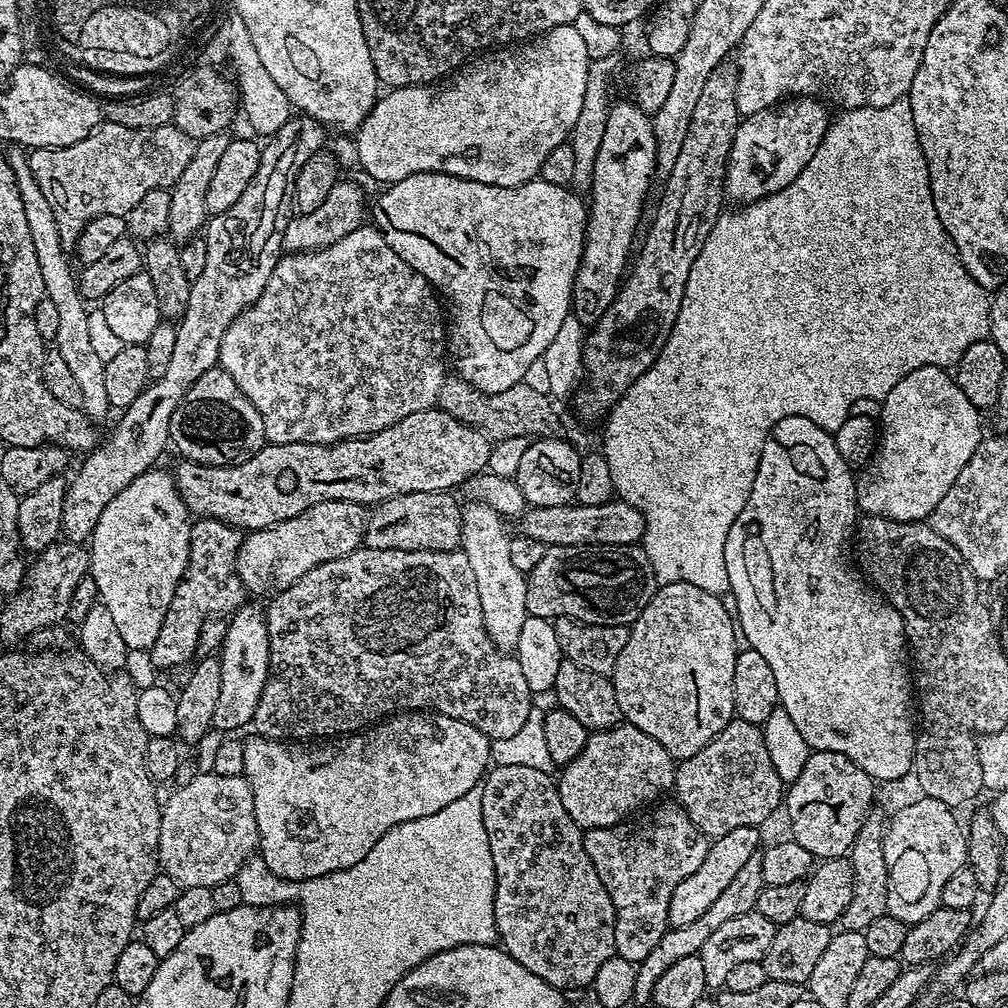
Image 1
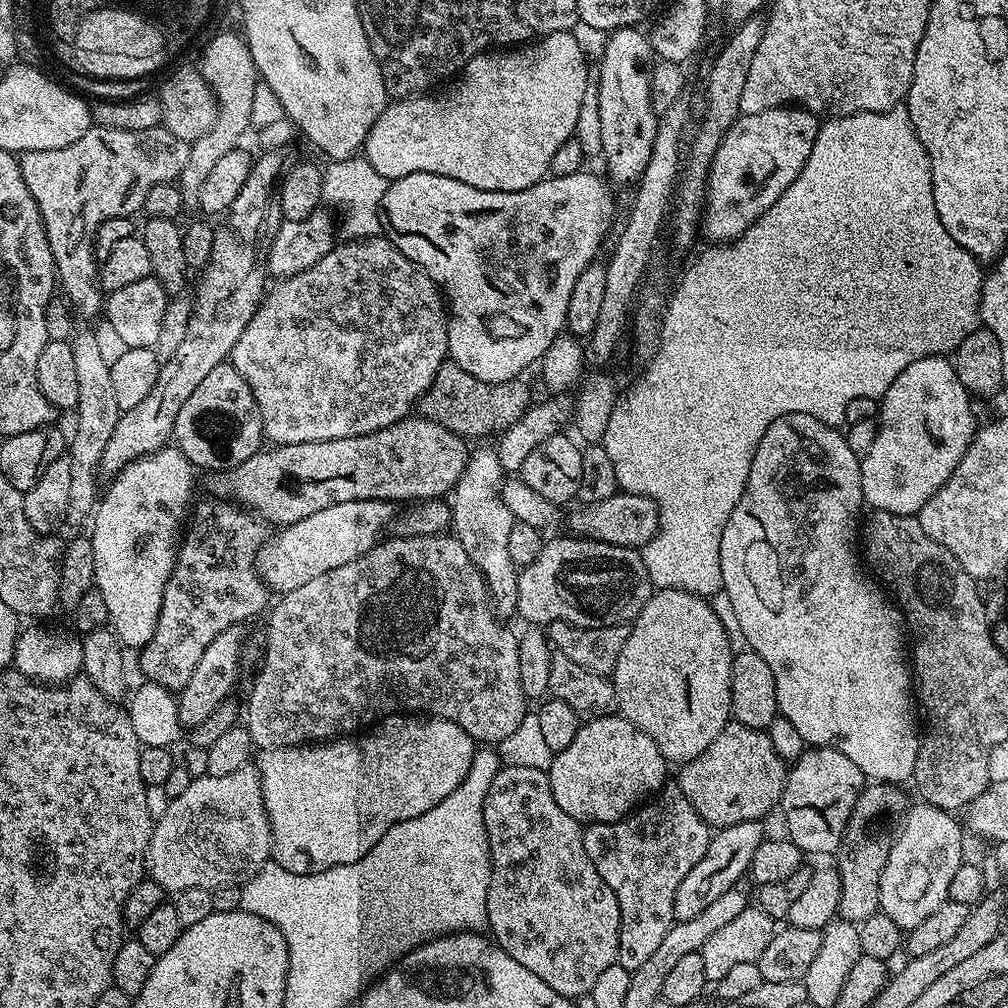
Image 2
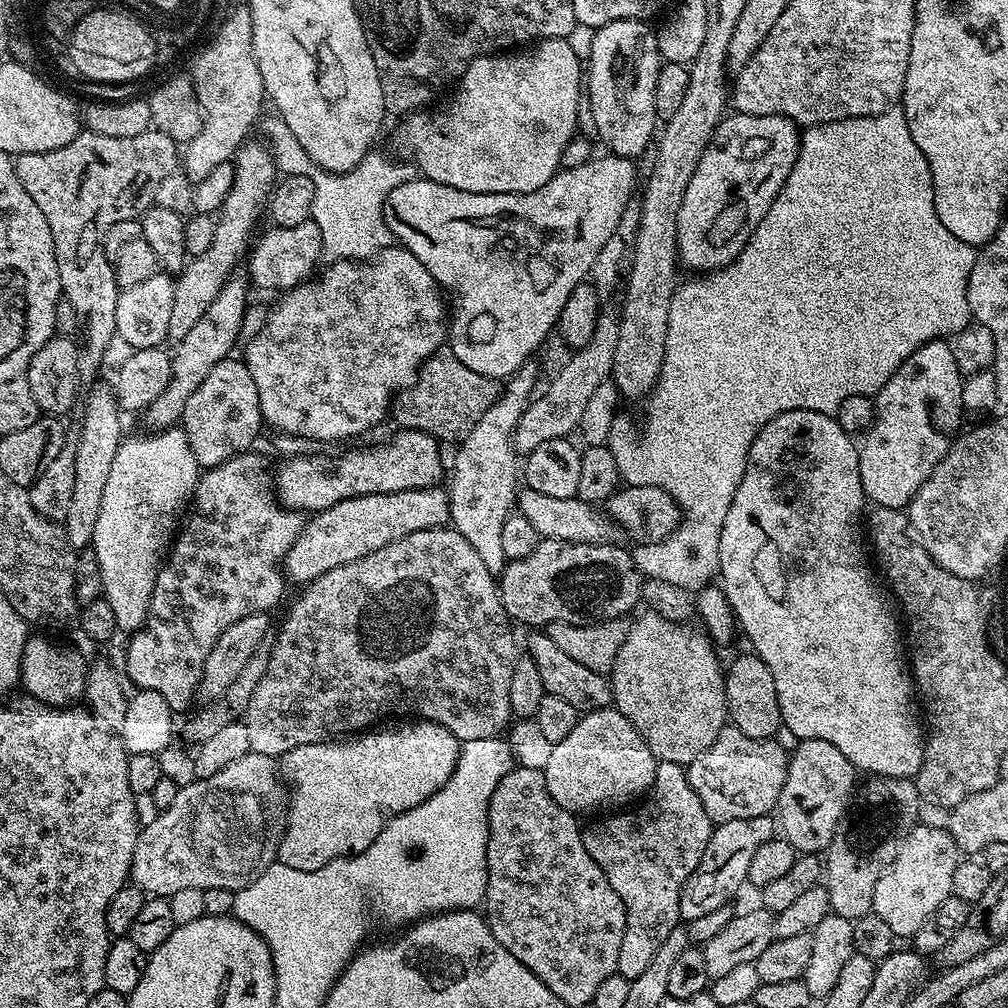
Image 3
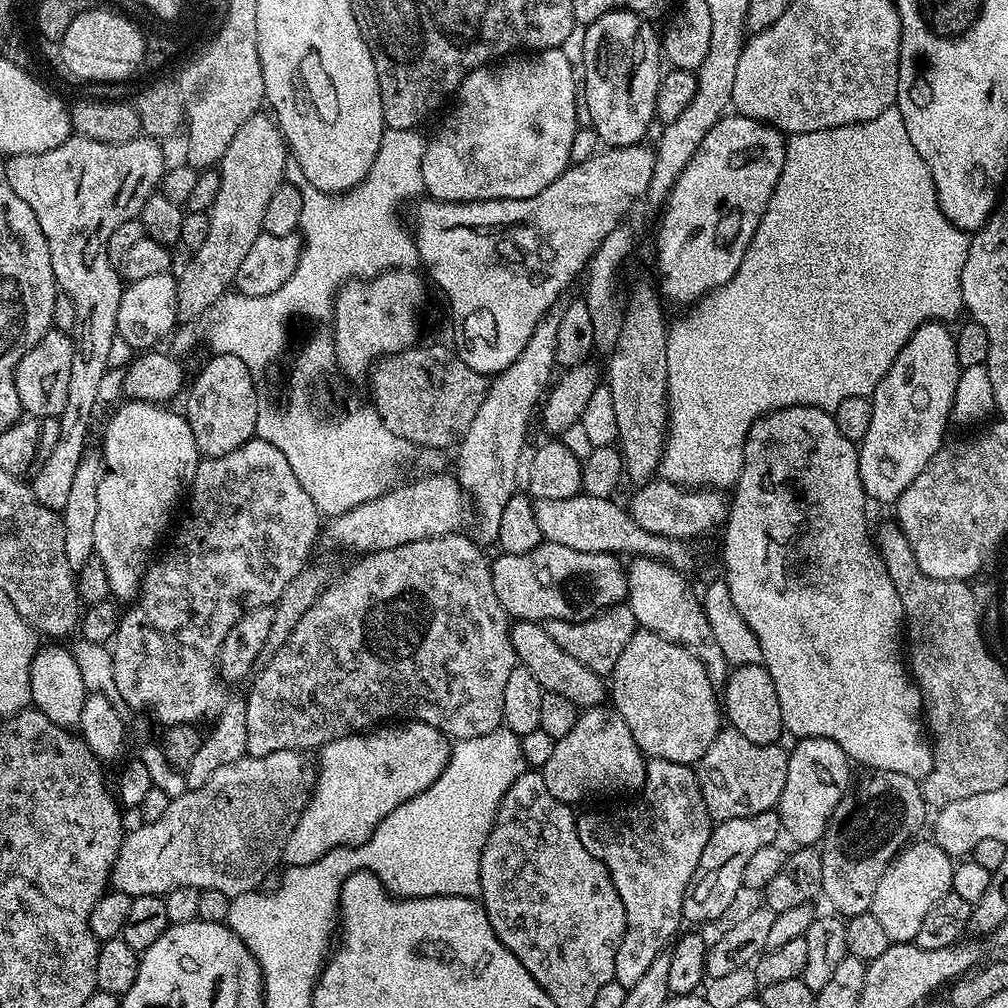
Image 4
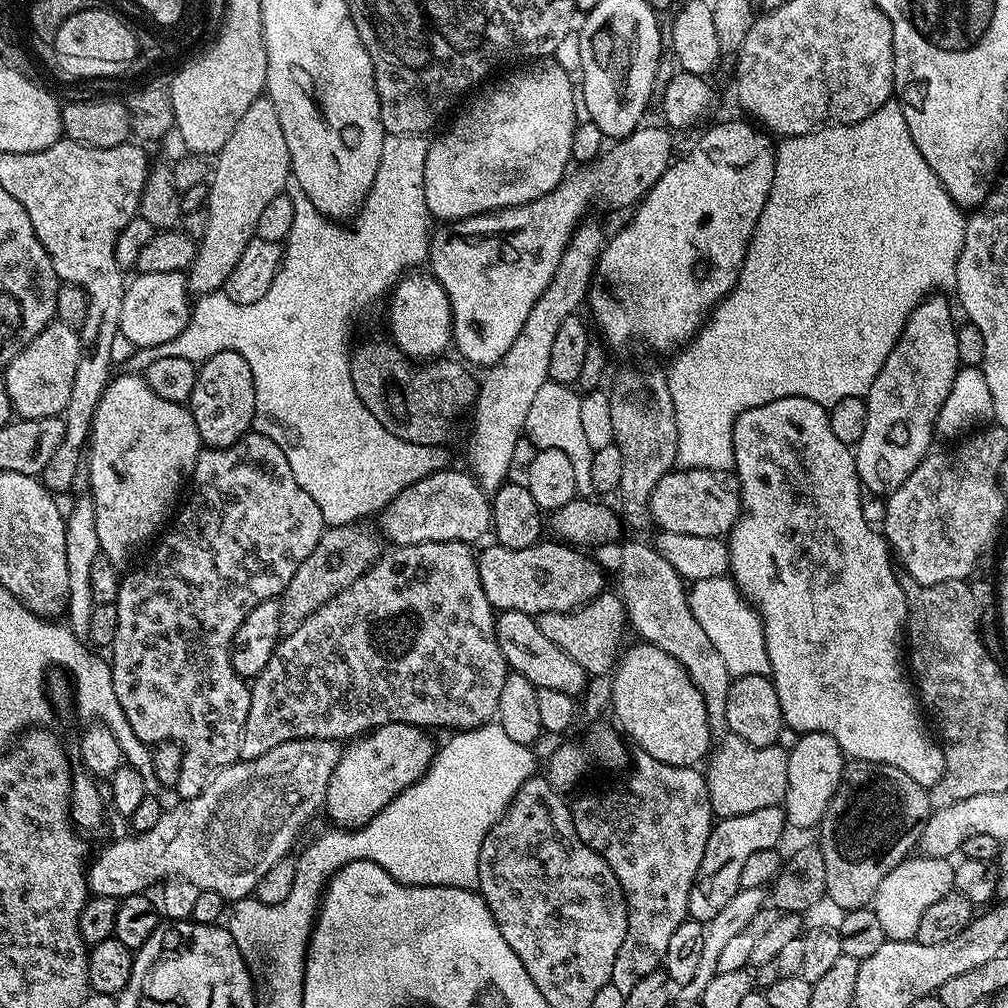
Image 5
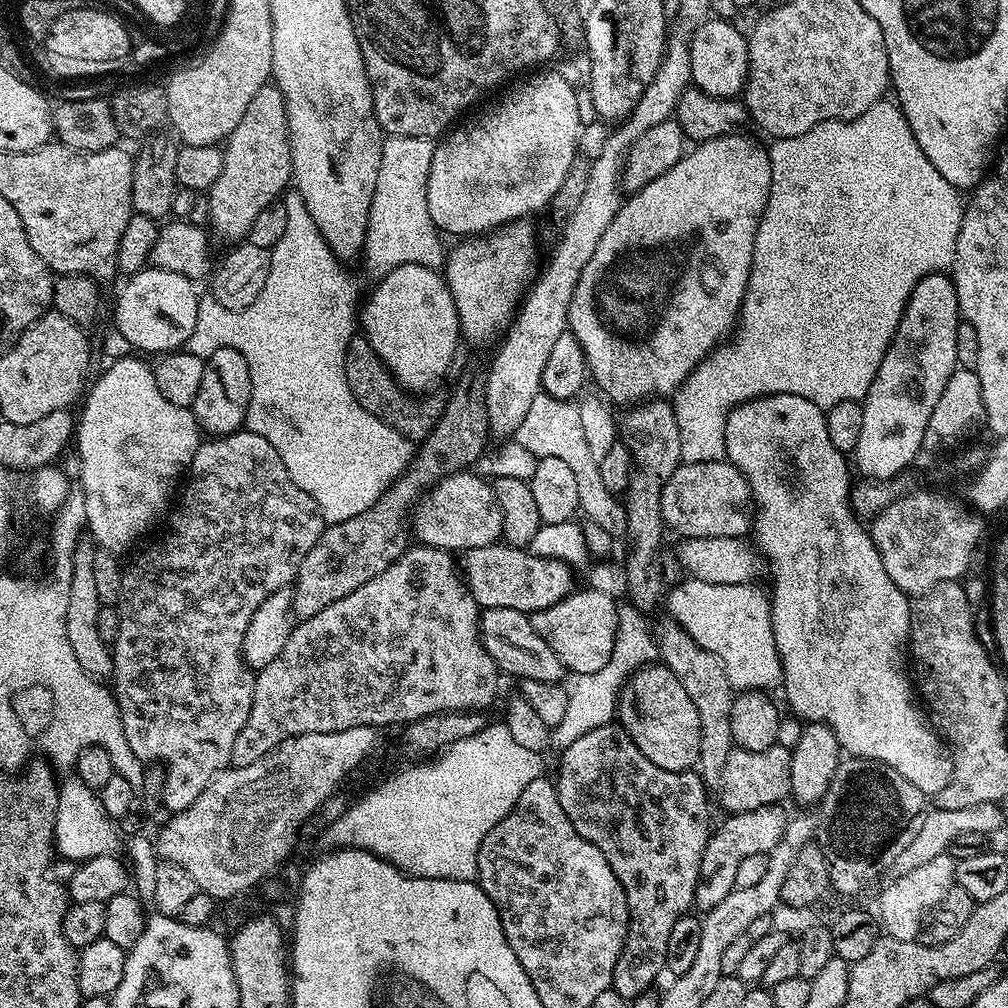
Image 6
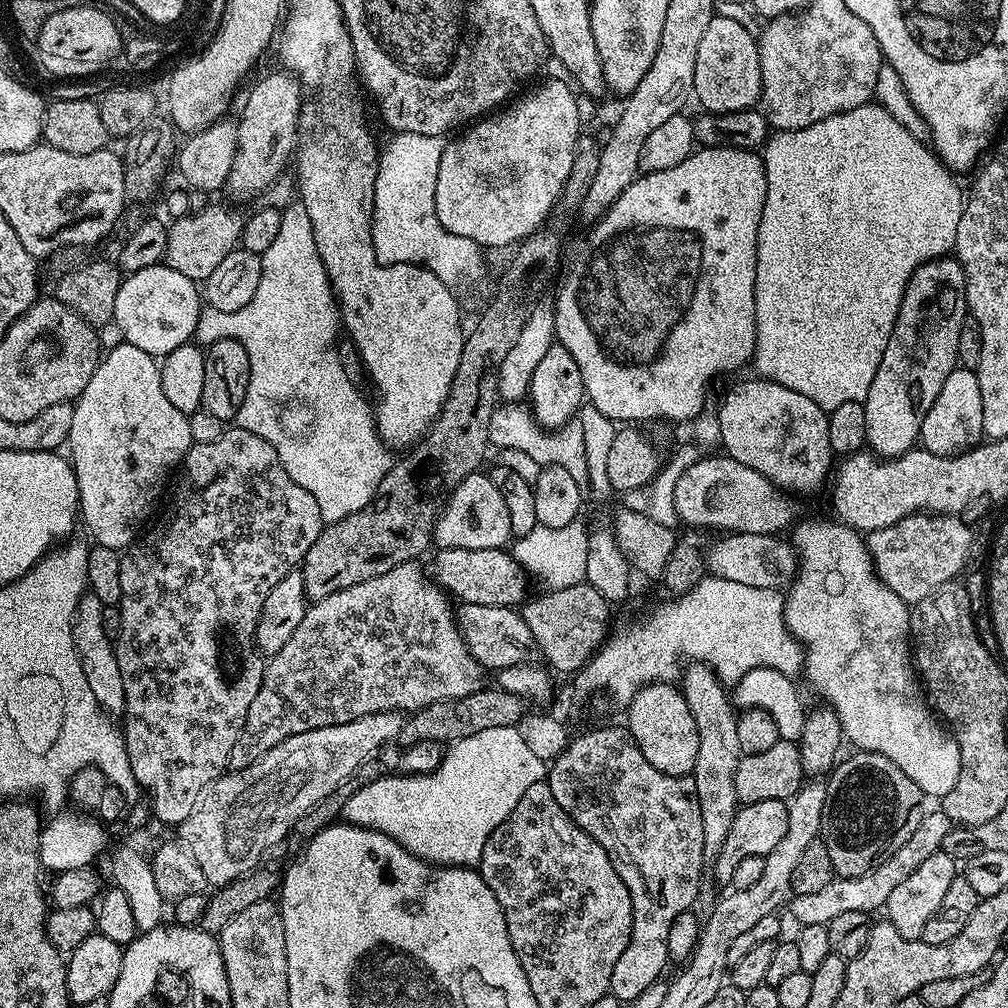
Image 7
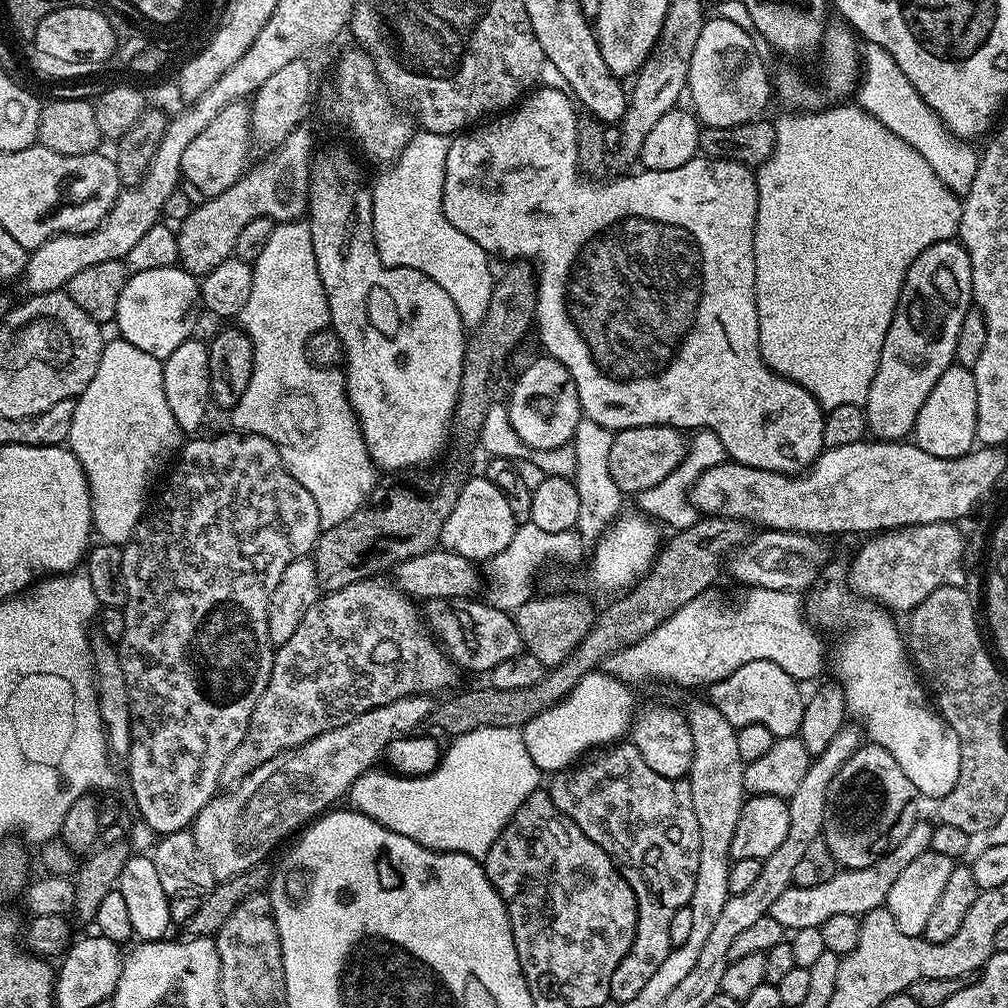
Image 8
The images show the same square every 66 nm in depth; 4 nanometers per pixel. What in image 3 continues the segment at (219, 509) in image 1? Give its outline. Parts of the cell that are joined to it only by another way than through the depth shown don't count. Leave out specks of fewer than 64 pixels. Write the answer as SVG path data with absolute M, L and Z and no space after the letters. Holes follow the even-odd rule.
M405 428L397 433L385 444L352 448L333 460L305 454L289 455L285 459L288 461L274 472L277 500L285 508L294 508L301 514L315 514L343 500L353 500L356 496L437 487L446 476L446 460L444 464L440 457L441 441L428 432L413 428Z

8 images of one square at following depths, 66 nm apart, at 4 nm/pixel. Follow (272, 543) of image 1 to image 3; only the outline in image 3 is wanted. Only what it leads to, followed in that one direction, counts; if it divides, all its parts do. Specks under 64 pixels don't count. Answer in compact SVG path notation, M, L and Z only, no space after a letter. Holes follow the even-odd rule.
M440 486L356 496L315 513L305 523L298 538L294 538L282 568L289 581L297 580L304 586L338 566L346 566L346 562L366 558L366 554L374 554L374 550L398 542L398 538L406 534L438 528L447 525L449 520L448 493Z

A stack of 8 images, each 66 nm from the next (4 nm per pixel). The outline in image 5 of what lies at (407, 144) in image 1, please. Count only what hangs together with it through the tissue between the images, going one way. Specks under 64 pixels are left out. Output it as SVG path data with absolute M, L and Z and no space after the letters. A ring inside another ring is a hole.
M540 58L513 68L516 69L501 84L489 83L481 87L471 97L472 105L436 141L433 139L429 143L424 171L429 217L436 219L437 216L440 222L451 222L483 212L496 212L500 208L513 208L554 190L569 171L571 138L578 125L574 108L577 89L572 85L573 77L552 58Z

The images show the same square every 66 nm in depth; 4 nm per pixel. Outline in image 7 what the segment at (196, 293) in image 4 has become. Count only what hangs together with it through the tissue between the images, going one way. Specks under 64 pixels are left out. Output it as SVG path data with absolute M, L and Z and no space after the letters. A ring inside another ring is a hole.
M287 70L268 72L248 92L244 100L244 109L240 112L240 120L236 124L236 153L234 166L230 166L226 192L236 200L248 200L251 196L267 193L274 181L285 175L284 167L289 167L298 144L298 129L300 126L300 106L302 89L295 76Z

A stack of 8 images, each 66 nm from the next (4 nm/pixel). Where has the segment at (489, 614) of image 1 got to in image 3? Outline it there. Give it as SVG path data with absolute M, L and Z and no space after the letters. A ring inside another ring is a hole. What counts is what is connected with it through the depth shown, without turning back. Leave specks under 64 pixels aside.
M529 362L512 373L507 383L503 385L500 397L494 402L494 406L490 406L490 410L486 410L486 414L482 414L478 426L474 426L474 430L470 430L470 434L466 434L466 438L459 441L457 448L460 449L456 452L456 461L453 464L451 461L450 479L446 484L451 527L456 528L458 534L462 534L462 538L466 538L466 542L470 542L470 546L474 546L478 558L482 558L482 562L486 562L486 570L490 570L494 574L503 572L506 563L502 554L502 526L506 526L506 518L514 511L518 497L518 460L516 464L518 453L516 445L512 442L512 435L516 429L518 418L522 418L526 406L537 391L534 365L535 363Z

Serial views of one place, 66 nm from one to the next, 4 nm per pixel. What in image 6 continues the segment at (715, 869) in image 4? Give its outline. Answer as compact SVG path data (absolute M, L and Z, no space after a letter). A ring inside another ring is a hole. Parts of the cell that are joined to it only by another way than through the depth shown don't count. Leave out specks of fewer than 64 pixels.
M780 804L770 806L758 806L758 810L746 810L745 812L733 812L725 815L720 825L711 829L706 850L702 854L702 866L700 867L700 881L696 887L695 907L701 913L706 913L718 902L725 900L736 887L738 878L738 865L750 858L750 854L770 853L774 846L782 838L790 819L789 813L783 812Z

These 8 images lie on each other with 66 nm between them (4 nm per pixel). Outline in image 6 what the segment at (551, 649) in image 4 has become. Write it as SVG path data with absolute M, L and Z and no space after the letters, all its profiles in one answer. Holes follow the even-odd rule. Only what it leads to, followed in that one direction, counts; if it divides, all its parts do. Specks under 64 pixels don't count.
M505 608L483 609L480 614L480 641L505 677L517 676L516 680L520 682L534 679L536 682L559 684L566 676L562 658L546 646L544 639L534 630L532 617L527 612Z

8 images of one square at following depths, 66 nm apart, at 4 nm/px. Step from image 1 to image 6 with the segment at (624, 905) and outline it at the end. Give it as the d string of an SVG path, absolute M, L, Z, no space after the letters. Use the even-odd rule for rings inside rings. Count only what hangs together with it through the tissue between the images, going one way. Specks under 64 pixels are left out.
M619 722L582 734L582 738L563 748L559 756L560 769L554 775L558 802L562 802L566 818L570 818L570 826L574 826L586 842L594 842L594 846L606 854L606 862L610 862L610 870L618 874L618 882L622 882L628 899L628 937L614 966L611 991L617 992L625 1002L631 1002L645 995L651 989L648 987L659 978L660 971L665 971L670 930L674 930L674 922L689 915L693 907L702 854L710 835L709 789L695 771L671 772L654 766L654 762L634 746L630 734Z

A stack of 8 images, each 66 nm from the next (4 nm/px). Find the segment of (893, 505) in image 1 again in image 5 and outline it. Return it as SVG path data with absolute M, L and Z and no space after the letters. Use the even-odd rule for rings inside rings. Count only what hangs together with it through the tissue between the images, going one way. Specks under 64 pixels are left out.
M933 294L919 304L910 314L894 350L890 350L890 358L882 362L882 370L878 370L878 378L874 378L874 386L870 386L867 394L868 413L866 414L866 430L862 438L854 445L856 469L860 475L860 483L872 492L887 494L898 490L910 474L914 474L917 466L924 461L933 447L932 438L936 432L936 419L939 408L946 401L946 396L954 385L956 373L962 365L958 358L957 321L952 321L952 308L943 300L943 295Z

